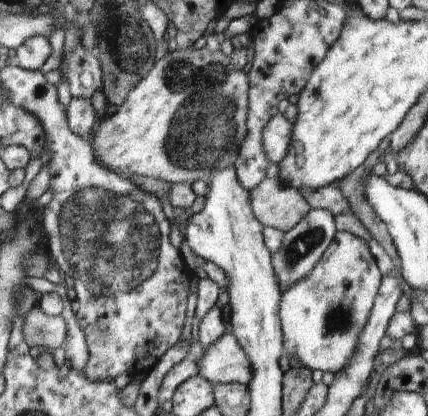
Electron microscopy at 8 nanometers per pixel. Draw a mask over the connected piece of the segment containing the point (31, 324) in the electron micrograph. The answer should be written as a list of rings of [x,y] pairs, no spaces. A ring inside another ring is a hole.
[[[38,306],[31,310],[25,324],[25,338],[31,346],[52,352],[65,344],[67,340],[67,324],[59,315],[46,315]]]

